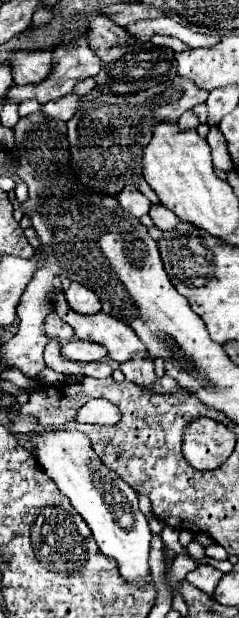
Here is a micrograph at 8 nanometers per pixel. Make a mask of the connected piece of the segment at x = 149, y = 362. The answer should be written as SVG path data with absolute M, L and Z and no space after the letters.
M146 354L146 356L134 356L130 358L130 362L124 362L120 366L120 370L124 372L126 380L138 384L138 386L148 386L150 390L150 382L154 382L154 360Z

